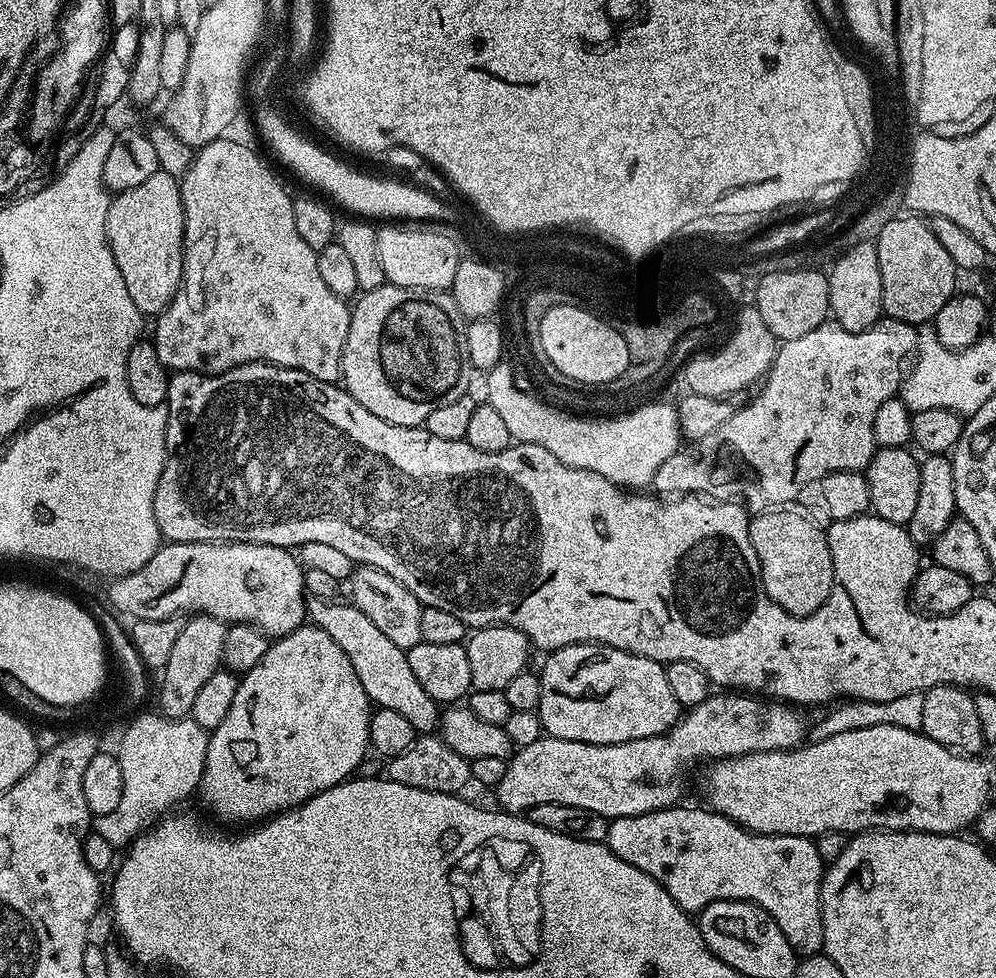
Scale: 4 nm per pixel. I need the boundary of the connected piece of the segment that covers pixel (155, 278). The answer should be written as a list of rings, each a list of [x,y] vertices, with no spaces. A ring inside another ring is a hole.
[[[158,171],[146,178],[142,186],[119,193],[108,206],[106,234],[114,262],[118,262],[118,270],[122,270],[122,282],[126,282],[126,291],[134,298],[134,306],[138,306],[145,317],[159,316],[168,303],[176,299],[176,291],[184,279],[184,207],[179,179]]]

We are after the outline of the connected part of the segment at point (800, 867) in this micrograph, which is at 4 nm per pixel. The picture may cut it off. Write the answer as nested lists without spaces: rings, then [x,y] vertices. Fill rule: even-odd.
[[[673,806],[663,808],[657,812],[638,814],[637,816],[615,817],[606,829],[606,843],[608,848],[614,854],[618,854],[618,858],[622,858],[622,862],[630,862],[630,866],[638,866],[638,870],[650,874],[650,878],[654,878],[663,886],[666,894],[670,894],[670,898],[674,898],[674,902],[683,912],[699,914],[706,905],[713,904],[716,900],[749,900],[751,904],[756,904],[762,910],[766,910],[766,914],[770,914],[770,918],[774,918],[774,922],[778,922],[782,934],[786,934],[786,942],[790,942],[790,946],[801,957],[817,955],[824,946],[822,906],[820,905],[820,880],[824,876],[826,861],[818,854],[815,839],[807,836],[763,836],[757,832],[748,831],[742,825],[736,824],[730,818],[723,816],[721,812],[713,812],[704,806],[701,806],[701,808],[684,807]]]

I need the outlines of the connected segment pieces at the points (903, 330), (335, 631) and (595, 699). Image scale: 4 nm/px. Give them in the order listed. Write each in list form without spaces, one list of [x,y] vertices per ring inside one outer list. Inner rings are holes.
[[[829,318],[814,330],[810,330],[810,334],[802,334],[802,338],[790,338],[783,341],[777,347],[776,357],[768,370],[766,379],[759,385],[759,388],[761,387],[760,393],[757,396],[753,395],[746,406],[739,408],[734,414],[734,418],[726,418],[726,422],[722,422],[722,426],[718,426],[718,430],[706,434],[706,438],[698,441],[695,447],[688,446],[688,449],[685,447],[683,450],[678,450],[670,458],[666,458],[666,462],[662,462],[662,466],[658,466],[656,471],[654,488],[657,488],[657,490],[655,489],[655,491],[657,493],[680,492],[676,494],[699,494],[701,497],[711,498],[716,502],[740,501],[749,513],[755,514],[757,512],[765,512],[768,509],[777,509],[781,506],[791,505],[793,503],[791,500],[807,484],[815,485],[823,476],[831,472],[859,472],[867,469],[878,447],[874,438],[874,418],[878,415],[878,406],[882,406],[882,402],[887,400],[897,399],[898,393],[901,391],[906,379],[906,365],[918,348],[916,332],[917,329],[913,325],[901,320],[889,320],[887,318],[877,320],[876,325],[872,328],[867,328],[861,332],[851,332],[842,325],[837,324],[835,320]]]
[[[309,599],[306,604],[306,616],[317,628],[326,630],[342,654],[350,658],[350,666],[354,666],[354,674],[358,674],[358,682],[362,682],[362,690],[366,690],[369,701],[376,708],[394,710],[414,726],[417,734],[432,734],[437,731],[440,723],[441,705],[437,704],[426,690],[414,678],[414,670],[410,670],[408,653],[403,648],[394,646],[362,610],[358,610],[351,602],[336,604],[332,600]]]
[[[571,644],[565,648],[558,648],[554,652],[547,653],[548,661],[544,669],[539,669],[540,685],[542,686],[542,698],[540,699],[540,721],[547,735],[554,738],[566,738],[570,742],[590,742],[591,744],[621,744],[622,742],[634,742],[638,738],[654,738],[669,732],[681,718],[682,709],[678,698],[670,691],[670,682],[666,682],[666,667],[661,661],[651,660],[645,656],[635,656],[633,652],[611,648],[605,644]]]

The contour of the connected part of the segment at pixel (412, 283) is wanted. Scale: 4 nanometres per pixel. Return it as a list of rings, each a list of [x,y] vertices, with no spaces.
[[[384,226],[378,231],[378,259],[382,261],[384,279],[389,284],[403,288],[421,288],[427,292],[443,292],[451,289],[454,274],[458,274],[461,245],[455,244],[444,232],[435,232],[432,226]]]

